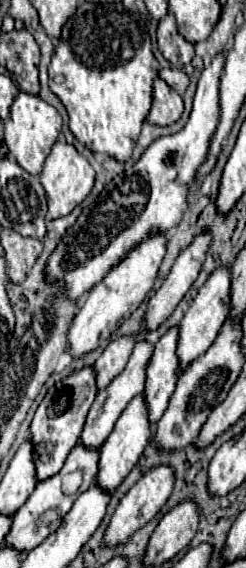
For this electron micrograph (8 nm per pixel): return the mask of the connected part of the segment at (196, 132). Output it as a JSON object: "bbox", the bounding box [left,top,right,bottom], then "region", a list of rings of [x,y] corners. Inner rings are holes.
{"bbox":[46,53,226,299],"region":[[[218,53],[202,71],[186,127],[154,141],[132,167],[132,175],[114,177],[112,183],[104,187],[94,207],[82,209],[74,227],[68,229],[66,237],[62,237],[60,245],[50,255],[46,275],[50,281],[62,279],[72,299],[80,299],[90,291],[106,275],[106,269],[116,265],[138,241],[144,241],[156,231],[166,233],[182,219],[182,213],[188,209],[190,187],[200,165],[208,157],[210,141],[220,121],[220,75],[224,71],[224,61],[226,55]]]}

